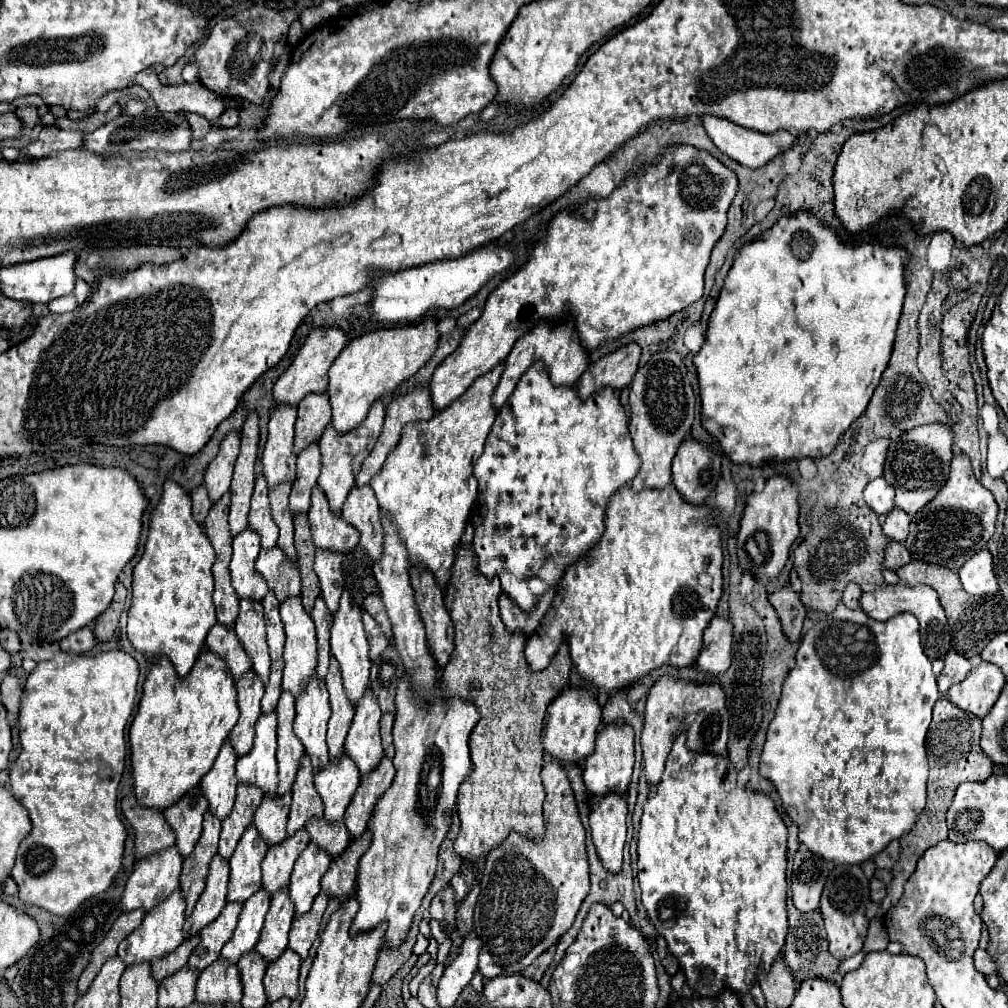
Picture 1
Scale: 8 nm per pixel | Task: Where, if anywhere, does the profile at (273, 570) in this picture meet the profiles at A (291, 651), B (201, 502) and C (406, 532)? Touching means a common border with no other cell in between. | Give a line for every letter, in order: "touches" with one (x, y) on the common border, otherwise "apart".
A: touches (289, 596)
B: apart
C: apart

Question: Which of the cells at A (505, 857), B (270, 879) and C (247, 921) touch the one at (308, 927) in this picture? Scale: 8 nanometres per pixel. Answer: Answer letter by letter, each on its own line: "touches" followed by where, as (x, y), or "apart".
A: apart
B: apart
C: apart

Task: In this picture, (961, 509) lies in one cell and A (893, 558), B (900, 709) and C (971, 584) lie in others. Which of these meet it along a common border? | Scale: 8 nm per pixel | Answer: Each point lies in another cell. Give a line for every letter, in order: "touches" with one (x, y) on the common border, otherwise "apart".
A: touches (908, 551)
B: apart
C: touches (970, 557)

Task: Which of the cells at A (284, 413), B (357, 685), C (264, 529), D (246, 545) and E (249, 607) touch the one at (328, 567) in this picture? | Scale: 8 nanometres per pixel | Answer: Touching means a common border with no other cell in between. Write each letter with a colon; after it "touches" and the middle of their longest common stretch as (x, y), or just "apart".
A: apart
B: touches (339, 600)
C: apart
D: apart
E: apart

